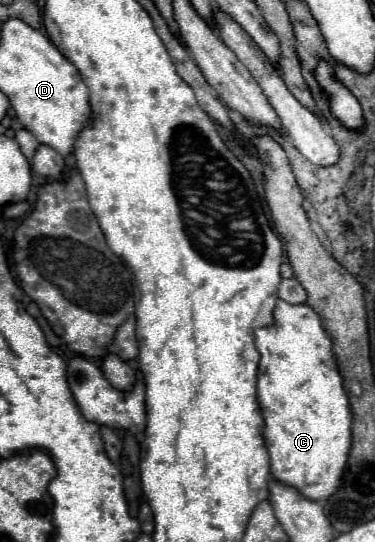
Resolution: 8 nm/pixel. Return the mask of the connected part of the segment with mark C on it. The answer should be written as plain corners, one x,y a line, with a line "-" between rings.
284,300
276,302
274,324
254,330
254,340
260,352
256,396
264,418
262,436
270,454
270,474
276,482
296,488
308,500
328,500
338,492
352,448
352,410
332,354
332,340
326,336
318,314
310,306
292,306

